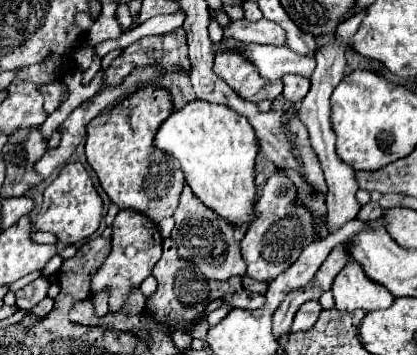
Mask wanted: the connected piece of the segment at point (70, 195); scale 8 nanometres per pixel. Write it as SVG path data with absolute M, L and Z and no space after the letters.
M67 163L43 191L43 205L37 215L35 229L55 233L65 245L77 245L97 231L101 221L101 209L103 201L95 191L87 169L81 163Z

